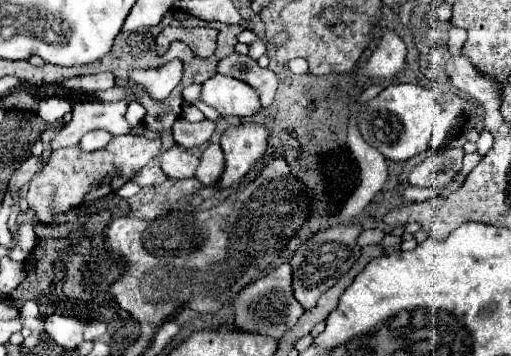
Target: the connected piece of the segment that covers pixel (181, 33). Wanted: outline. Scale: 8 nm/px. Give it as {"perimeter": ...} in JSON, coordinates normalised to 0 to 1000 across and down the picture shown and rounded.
{"perimeter":[[[327,73],[305,104],[305,143],[317,154],[317,149],[325,149],[325,138],[333,132],[337,115],[356,115],[380,143],[380,154],[403,166],[423,143],[423,104],[427,104],[427,87],[415,76]]]}

